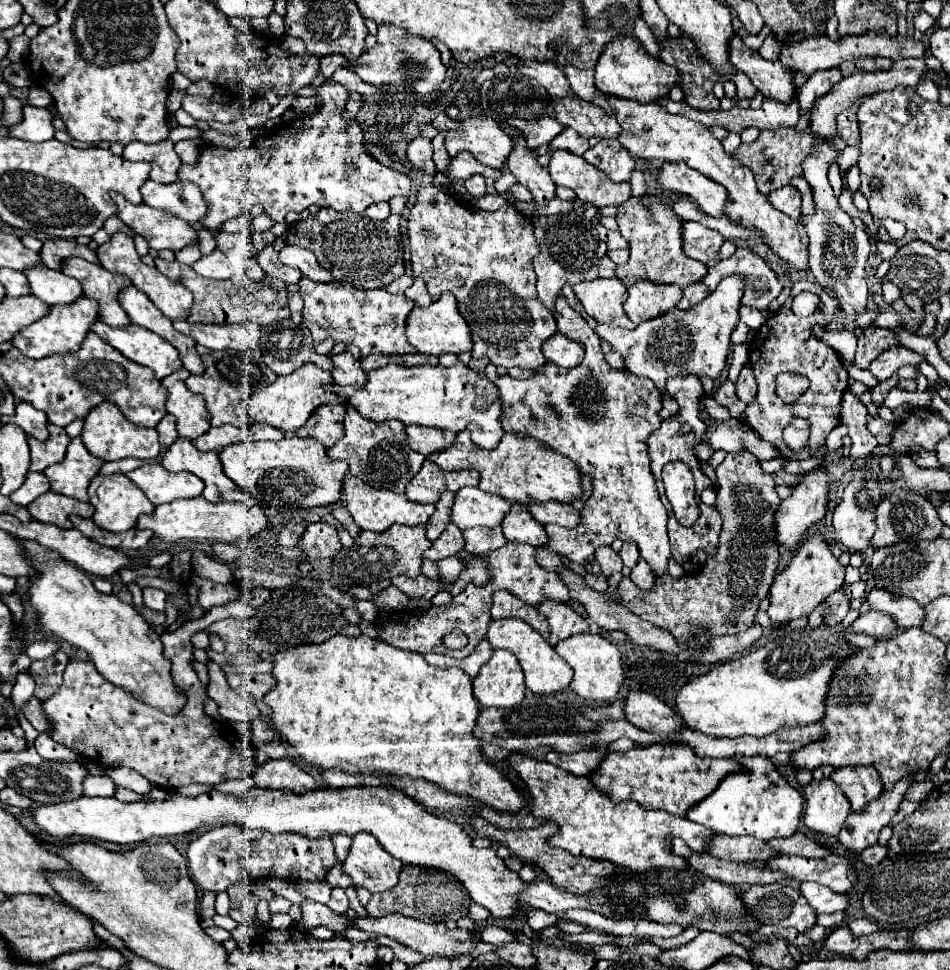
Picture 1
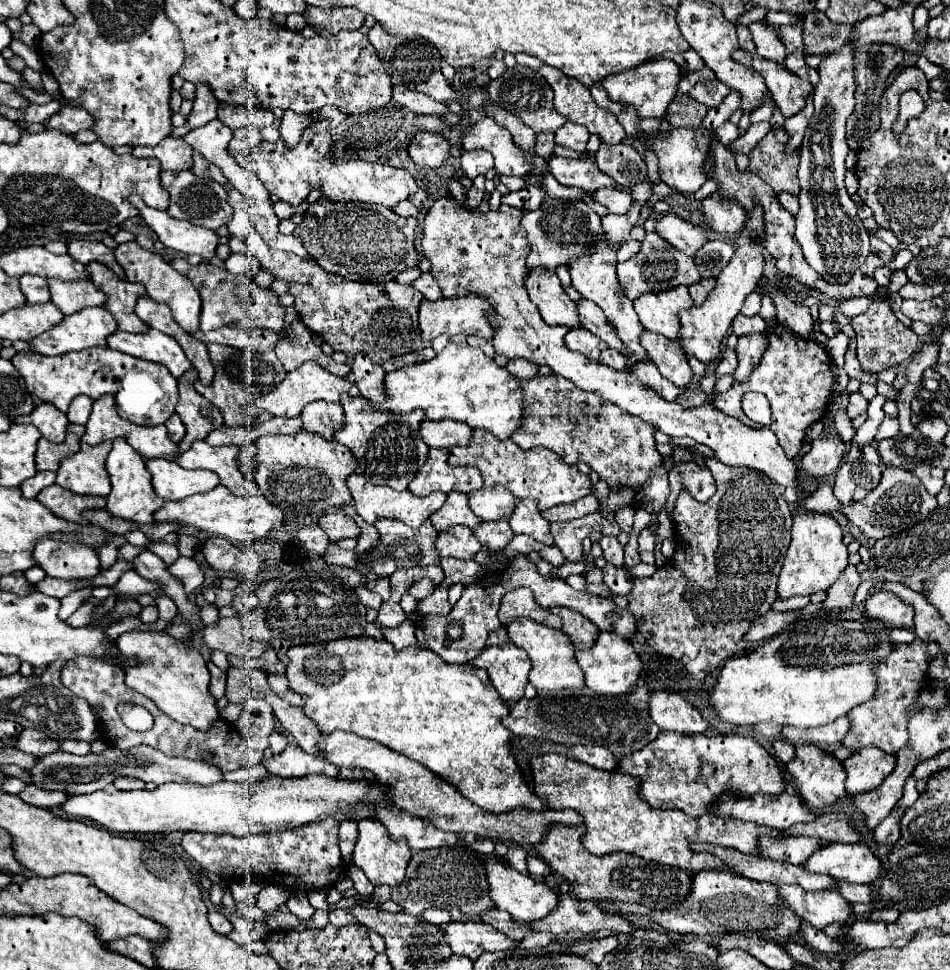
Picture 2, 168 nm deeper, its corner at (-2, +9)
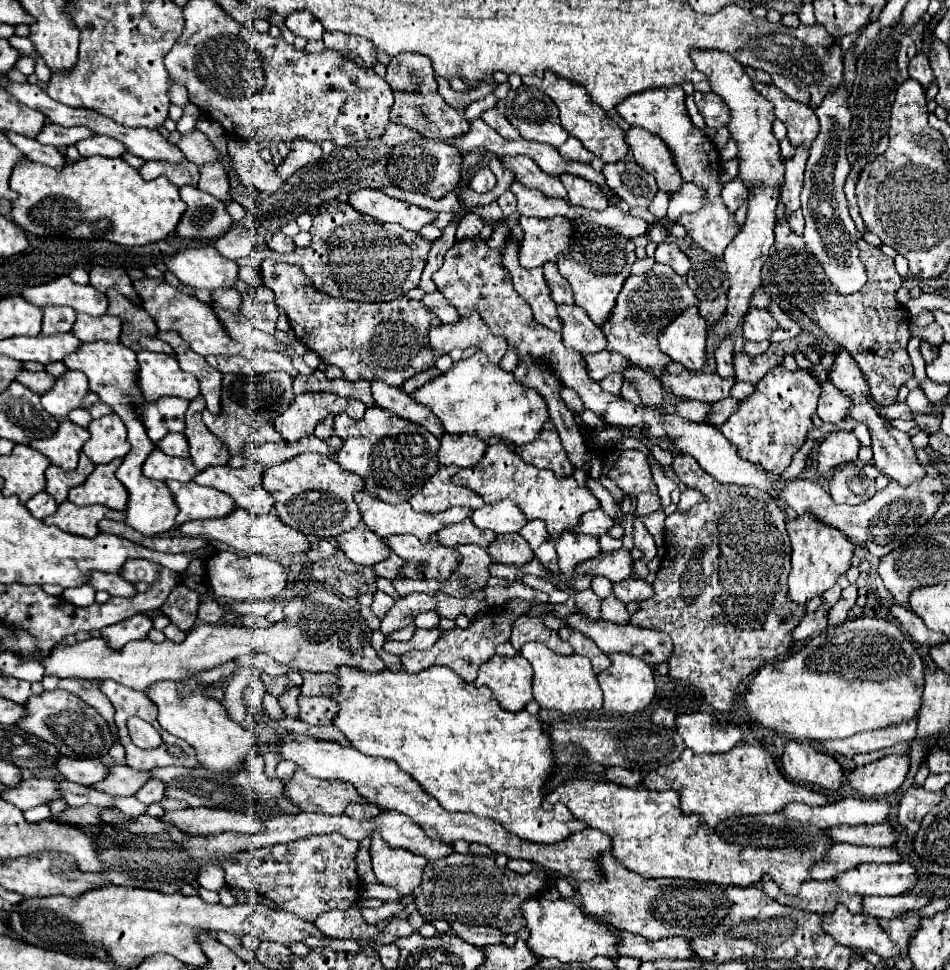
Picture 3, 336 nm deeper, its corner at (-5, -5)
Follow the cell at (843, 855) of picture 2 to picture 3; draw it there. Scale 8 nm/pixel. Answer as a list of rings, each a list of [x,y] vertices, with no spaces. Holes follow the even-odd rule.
[[[907,861],[881,865],[865,863],[841,873],[835,879],[837,887],[857,895],[903,895],[905,891],[913,889],[917,881],[919,873]]]

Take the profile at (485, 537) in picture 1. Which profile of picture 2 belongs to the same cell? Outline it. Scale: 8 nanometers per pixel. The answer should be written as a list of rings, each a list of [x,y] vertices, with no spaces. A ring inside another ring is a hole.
[[[502,519],[502,521],[494,521],[494,523],[480,523],[478,527],[474,527],[474,535],[482,543],[482,547],[502,549],[510,543],[514,533],[512,533],[508,521]]]

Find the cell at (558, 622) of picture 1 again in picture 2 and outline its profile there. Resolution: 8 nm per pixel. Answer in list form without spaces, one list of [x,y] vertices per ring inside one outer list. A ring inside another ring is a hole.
[[[556,607],[556,615],[564,621],[562,631],[570,637],[574,649],[588,649],[594,643],[598,627],[592,621],[586,621],[586,617],[582,617],[578,611],[570,611],[564,607]]]

